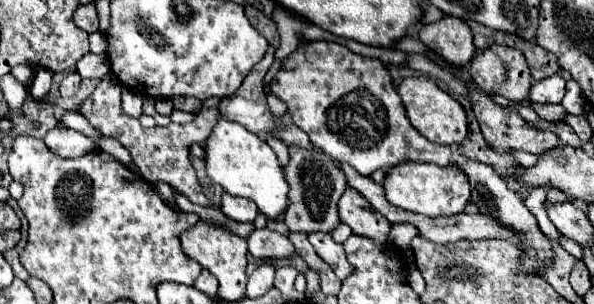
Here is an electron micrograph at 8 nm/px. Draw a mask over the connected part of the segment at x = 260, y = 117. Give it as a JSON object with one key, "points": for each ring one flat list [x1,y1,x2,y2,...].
{"points":[[268,47,264,59,260,63,256,63,256,67,246,75,246,79,240,85,240,89,236,91,236,95,232,95,228,99,230,109,226,109,226,99,222,99,218,105,220,117,244,125,248,131,252,131,258,137,270,135,272,129,276,129,276,127,284,129,284,127,292,125,290,115,284,113,282,117,274,117,272,111,268,111,268,103,266,103,264,77,268,73,270,65,274,63,274,51,276,51,276,47]]}

